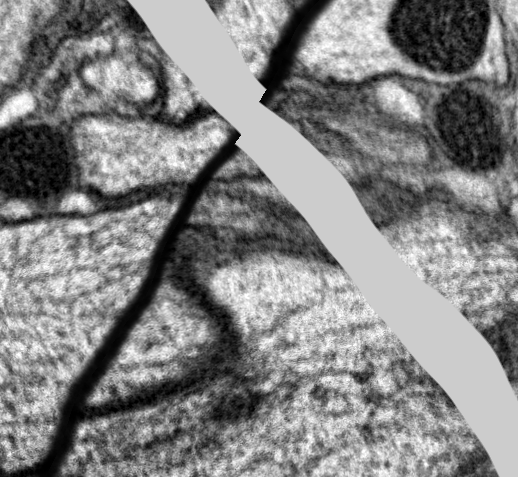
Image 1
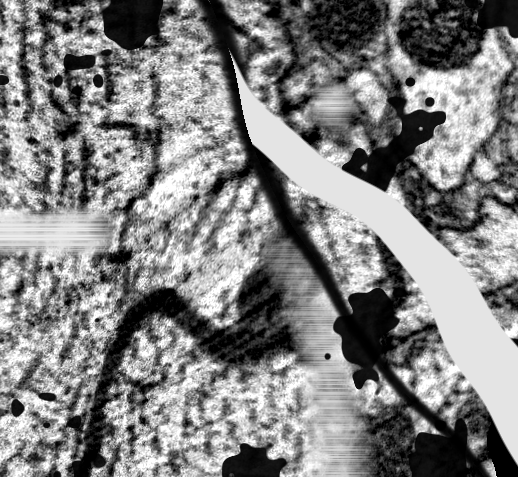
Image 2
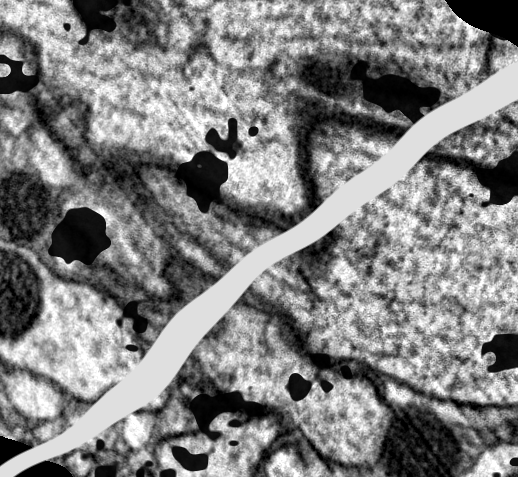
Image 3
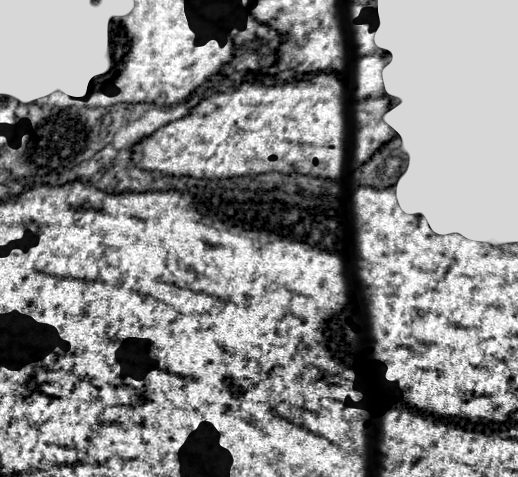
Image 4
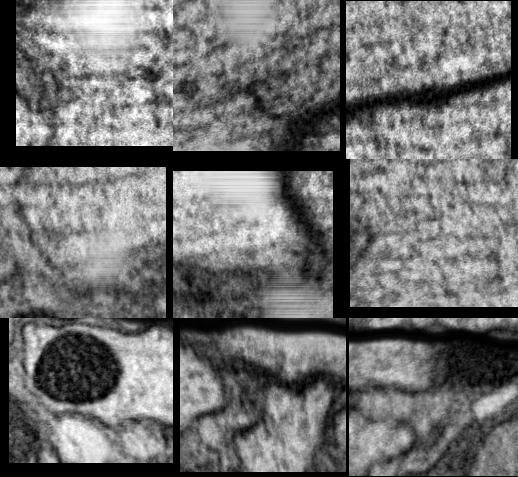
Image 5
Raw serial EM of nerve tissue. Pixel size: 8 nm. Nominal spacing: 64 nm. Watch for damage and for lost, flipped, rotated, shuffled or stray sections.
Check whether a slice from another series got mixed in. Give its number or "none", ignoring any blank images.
none

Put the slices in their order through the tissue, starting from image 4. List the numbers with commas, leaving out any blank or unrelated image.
4, 2, 5, 1, 3

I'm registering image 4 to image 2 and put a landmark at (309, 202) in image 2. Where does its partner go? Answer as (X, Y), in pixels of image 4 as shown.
(221, 150)

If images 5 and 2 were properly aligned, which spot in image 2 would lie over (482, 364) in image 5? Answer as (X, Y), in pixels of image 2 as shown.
(388, 464)

